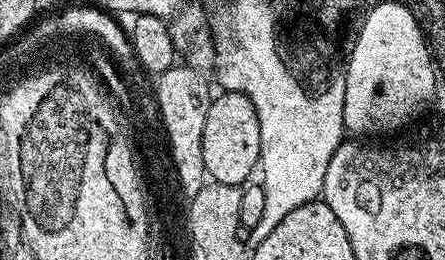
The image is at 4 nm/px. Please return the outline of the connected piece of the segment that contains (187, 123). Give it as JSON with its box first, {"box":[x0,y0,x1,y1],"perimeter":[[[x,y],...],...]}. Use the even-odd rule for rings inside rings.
{"box":[157,65,213,197],"perimeter":[[[186,65],[171,67],[165,74],[158,76],[159,97],[157,93],[157,115],[161,127],[167,130],[167,143],[171,146],[171,159],[175,162],[175,175],[183,186],[184,196],[190,197],[203,187],[208,178],[205,161],[201,157],[201,137],[205,133],[205,117],[213,91],[207,88],[204,72]]]}

